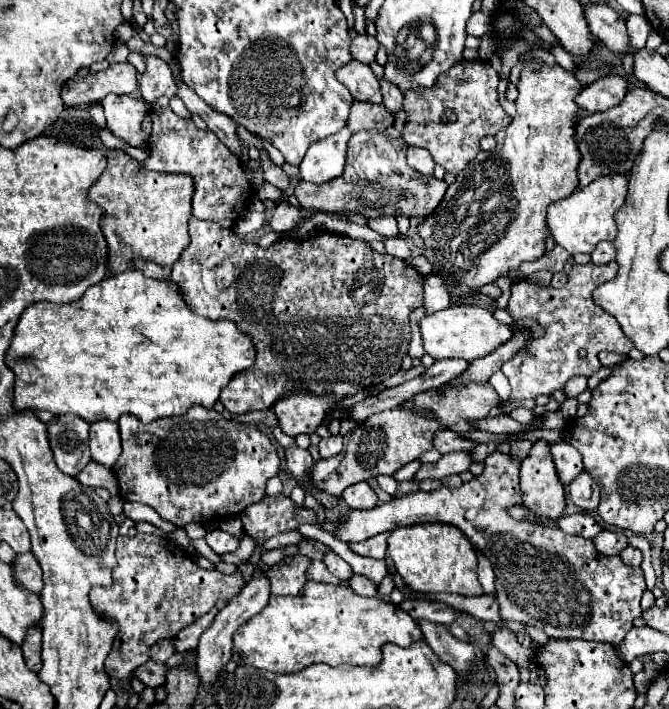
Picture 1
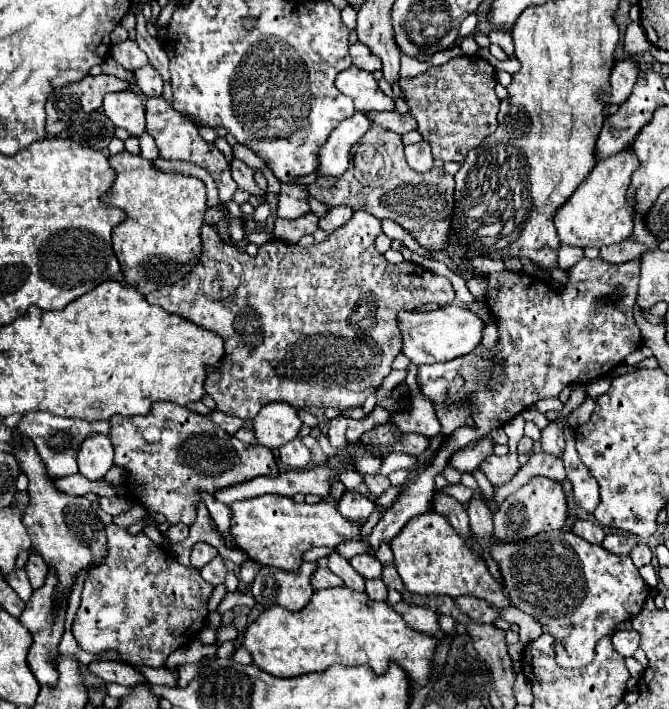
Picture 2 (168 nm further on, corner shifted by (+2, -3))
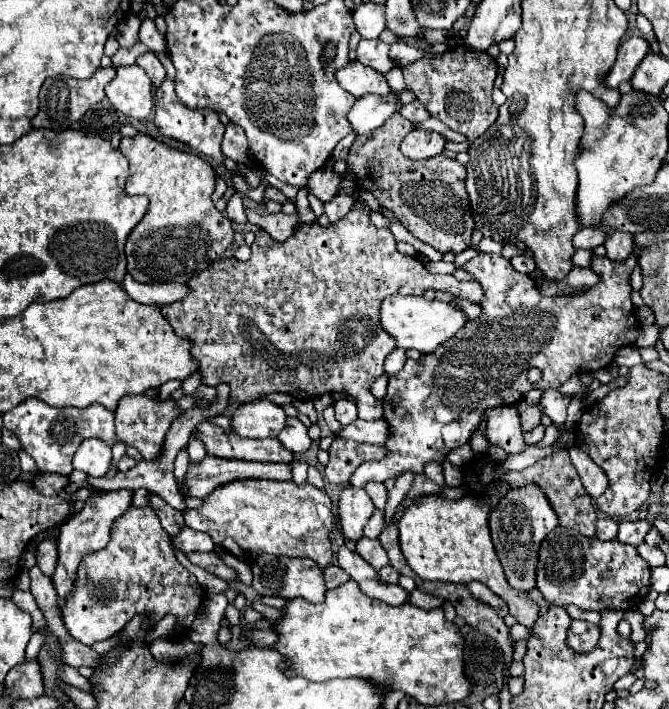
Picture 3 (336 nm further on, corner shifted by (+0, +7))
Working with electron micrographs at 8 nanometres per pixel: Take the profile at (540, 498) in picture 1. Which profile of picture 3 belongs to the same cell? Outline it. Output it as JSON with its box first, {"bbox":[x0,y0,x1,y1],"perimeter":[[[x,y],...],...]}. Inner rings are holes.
{"bbox":[489,484,559,592],"perimeter":[[[535,484],[509,490],[499,500],[499,504],[493,508],[491,520],[489,520],[491,536],[493,536],[495,552],[501,560],[505,578],[511,584],[511,588],[521,590],[521,592],[529,592],[535,588],[535,568],[539,562],[539,544],[557,524],[559,524],[557,514],[553,512],[545,494]]]}

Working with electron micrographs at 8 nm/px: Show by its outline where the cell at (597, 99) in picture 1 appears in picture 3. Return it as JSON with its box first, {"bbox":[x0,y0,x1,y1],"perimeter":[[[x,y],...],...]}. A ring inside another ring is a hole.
{"bbox":[605,36,649,88],"perimeter":[[[631,36],[631,38],[623,40],[619,44],[619,50],[617,50],[617,60],[611,66],[611,72],[607,72],[605,82],[611,88],[617,88],[623,80],[631,80],[635,68],[645,58],[647,50],[649,50],[649,44],[641,36]]]}

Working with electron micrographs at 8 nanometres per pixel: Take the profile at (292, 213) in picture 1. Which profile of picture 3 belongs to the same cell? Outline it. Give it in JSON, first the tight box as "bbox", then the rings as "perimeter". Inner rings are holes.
{"bbox":[309,168,343,202],"perimeter":[[[321,168],[319,172],[313,172],[309,178],[309,190],[323,202],[333,200],[335,196],[339,196],[339,188],[341,188],[343,178],[335,176],[335,172],[331,168]]]}

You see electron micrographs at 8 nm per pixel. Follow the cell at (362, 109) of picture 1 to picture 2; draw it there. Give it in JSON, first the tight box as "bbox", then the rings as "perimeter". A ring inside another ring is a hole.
{"bbox":[369,110,417,136],"perimeter":[[[393,110],[393,112],[369,112],[369,120],[371,120],[371,124],[377,124],[385,130],[391,130],[399,136],[417,128],[417,122],[413,122],[413,118],[409,114],[399,114],[397,110]]]}

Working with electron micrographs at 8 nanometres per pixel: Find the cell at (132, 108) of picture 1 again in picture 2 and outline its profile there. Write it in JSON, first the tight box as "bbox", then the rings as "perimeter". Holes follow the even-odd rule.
{"bbox":[103,90,145,136],"perimeter":[[[131,90],[105,94],[103,112],[115,126],[125,128],[133,136],[141,136],[145,132],[145,108],[141,96]]]}

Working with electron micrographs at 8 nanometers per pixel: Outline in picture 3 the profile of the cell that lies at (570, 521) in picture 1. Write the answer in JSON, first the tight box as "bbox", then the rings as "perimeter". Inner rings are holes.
{"bbox":[597,518,619,540],"perimeter":[[[601,518],[597,522],[597,538],[599,540],[611,540],[611,538],[615,538],[615,532],[617,530],[619,530],[619,526],[611,518]]]}

